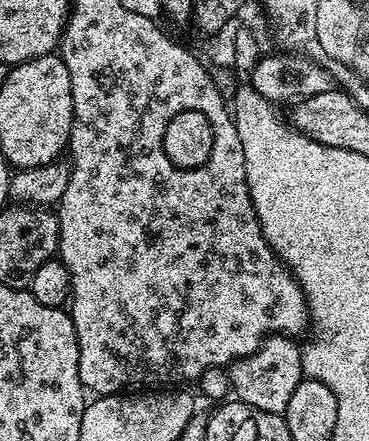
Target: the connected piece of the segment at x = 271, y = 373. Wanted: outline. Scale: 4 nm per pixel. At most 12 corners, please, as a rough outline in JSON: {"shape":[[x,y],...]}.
{"shape":[[285,334],[230,363],[233,397],[285,415],[304,377]]}

